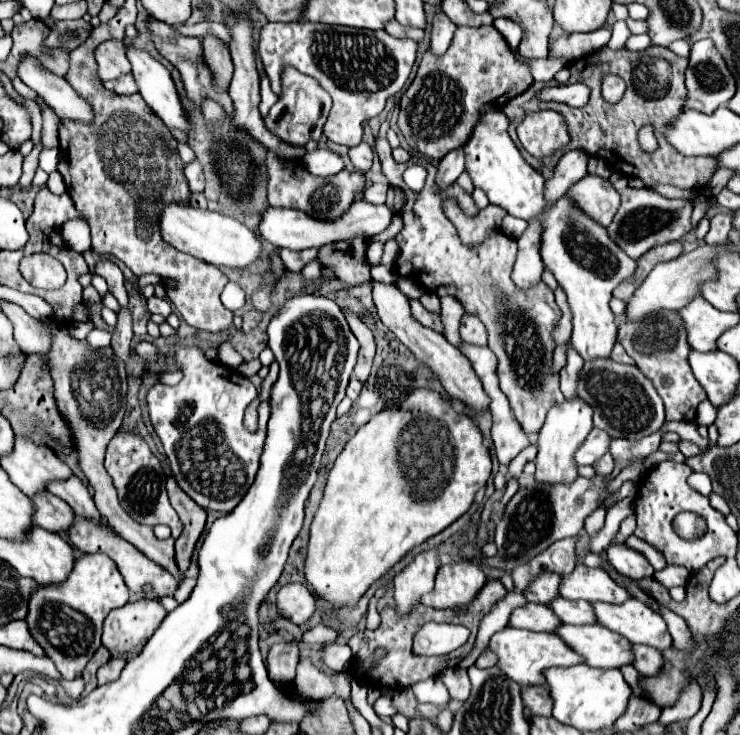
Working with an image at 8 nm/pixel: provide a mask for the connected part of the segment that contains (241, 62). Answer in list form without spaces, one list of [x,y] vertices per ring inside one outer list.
[[[234,14],[226,18],[226,26],[232,32],[232,42],[230,42],[230,54],[232,54],[232,62],[234,62],[234,78],[230,82],[230,98],[234,102],[234,128],[246,132],[252,140],[256,140],[258,144],[262,144],[268,152],[274,152],[278,158],[288,160],[288,158],[302,158],[306,154],[306,148],[286,148],[286,144],[278,144],[278,140],[274,140],[274,136],[270,136],[266,132],[266,126],[262,124],[262,116],[258,112],[258,104],[260,104],[260,86],[258,86],[258,70],[254,64],[254,40],[252,40],[252,24],[246,16],[242,14]]]

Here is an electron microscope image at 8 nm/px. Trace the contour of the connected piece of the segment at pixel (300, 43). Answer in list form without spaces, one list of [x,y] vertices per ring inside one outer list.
[[[268,22],[260,28],[258,56],[274,94],[280,94],[280,72],[288,64],[302,74],[316,78],[334,102],[326,122],[326,138],[350,148],[362,142],[364,122],[378,116],[384,110],[386,100],[406,84],[416,60],[416,42],[412,38],[394,38],[384,30]]]

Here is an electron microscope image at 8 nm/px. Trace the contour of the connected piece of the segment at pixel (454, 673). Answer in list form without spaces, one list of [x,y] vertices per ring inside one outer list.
[[[444,668],[436,678],[442,680],[442,684],[448,688],[452,700],[464,702],[466,696],[470,694],[470,680],[468,680],[466,672],[462,672],[458,668]]]

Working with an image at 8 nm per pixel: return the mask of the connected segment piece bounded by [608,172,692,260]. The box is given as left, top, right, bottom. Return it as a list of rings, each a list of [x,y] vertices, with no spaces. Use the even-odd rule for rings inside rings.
[[[614,172],[610,176],[610,182],[622,194],[622,206],[616,212],[612,224],[608,226],[608,232],[612,240],[616,240],[616,244],[622,246],[622,250],[630,258],[636,260],[636,256],[642,256],[650,248],[674,242],[676,238],[682,238],[688,232],[692,232],[692,222],[690,222],[692,202],[690,200],[668,200],[652,192],[650,188],[630,188],[628,180],[620,172]]]

